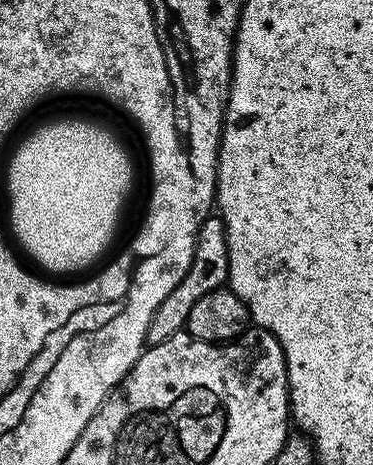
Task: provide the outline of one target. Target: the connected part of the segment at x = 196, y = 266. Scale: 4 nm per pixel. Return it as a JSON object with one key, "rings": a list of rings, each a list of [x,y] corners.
{"rings":[[[209,215],[203,220],[195,236],[193,263],[189,263],[189,271],[185,271],[181,283],[177,283],[177,287],[173,287],[173,291],[169,291],[169,295],[165,295],[165,299],[161,299],[161,307],[157,307],[157,311],[149,323],[147,345],[165,343],[165,339],[184,332],[187,328],[189,311],[193,311],[197,299],[209,295],[209,291],[224,288],[227,285],[228,271],[229,251],[227,250],[227,236],[223,230],[223,218],[218,215]]]}

